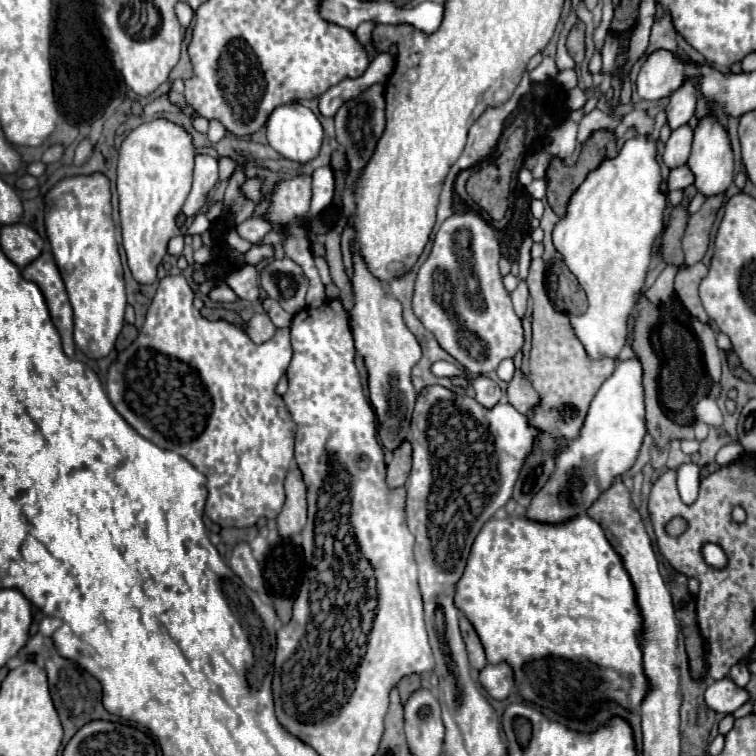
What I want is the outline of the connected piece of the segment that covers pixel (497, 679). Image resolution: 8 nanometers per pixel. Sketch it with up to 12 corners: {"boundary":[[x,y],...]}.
{"boundary":[[506,661],[486,665],[480,683],[488,695],[506,699],[516,685]]}

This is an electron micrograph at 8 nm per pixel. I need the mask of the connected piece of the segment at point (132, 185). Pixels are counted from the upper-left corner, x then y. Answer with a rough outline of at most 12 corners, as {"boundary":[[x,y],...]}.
{"boundary":[[166,119],[120,145],[132,277],[156,281],[192,187],[192,137]]}

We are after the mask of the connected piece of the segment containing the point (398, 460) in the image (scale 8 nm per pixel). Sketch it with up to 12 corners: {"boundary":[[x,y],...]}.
{"boundary":[[402,441],[388,463],[388,485],[406,483],[412,467],[412,445]]}

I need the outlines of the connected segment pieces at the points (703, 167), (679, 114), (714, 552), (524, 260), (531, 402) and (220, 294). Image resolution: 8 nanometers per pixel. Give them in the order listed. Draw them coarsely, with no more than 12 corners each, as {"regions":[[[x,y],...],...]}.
{"regions":[[[716,115],[694,129],[688,165],[708,197],[734,179],[734,153]],[[694,79],[670,95],[666,107],[672,129],[690,121],[698,101]],[[704,543],[702,557],[715,569],[725,567],[728,559],[716,543]],[[525,237],[519,250],[519,278],[526,280],[533,240]],[[522,371],[508,383],[508,403],[530,413],[540,403]],[[218,285],[212,301],[236,301],[236,293],[226,285]]]}

